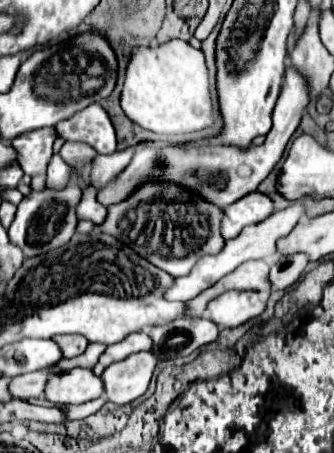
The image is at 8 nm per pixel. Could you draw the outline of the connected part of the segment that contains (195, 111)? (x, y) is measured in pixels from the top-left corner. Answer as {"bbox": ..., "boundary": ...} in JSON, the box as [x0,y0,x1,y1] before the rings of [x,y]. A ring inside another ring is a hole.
{"bbox":[121,39,213,133],"boundary":[[[169,39],[157,47],[133,47],[121,91],[125,115],[155,133],[191,133],[213,123],[209,81],[203,53],[183,39]]]}

